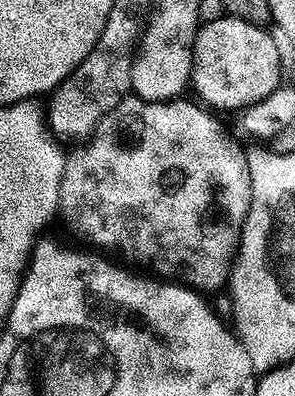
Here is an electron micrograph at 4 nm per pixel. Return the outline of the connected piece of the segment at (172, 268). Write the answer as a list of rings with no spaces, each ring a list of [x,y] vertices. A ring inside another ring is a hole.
[[[128,97],[122,99],[117,109],[110,111],[102,122],[95,127],[93,134],[82,144],[80,151],[66,158],[61,177],[61,193],[59,194],[58,214],[84,239],[92,248],[103,253],[116,251],[128,259],[128,264],[139,269],[146,269],[159,277],[166,277],[171,281],[178,281],[200,293],[215,291],[219,286],[226,284],[231,278],[231,268],[235,266],[239,254],[239,238],[243,232],[243,222],[251,204],[251,174],[247,168],[248,156],[239,152],[227,140],[222,127],[214,119],[206,106],[198,102],[190,103],[187,97],[176,98],[171,102],[147,103],[143,99]]]

